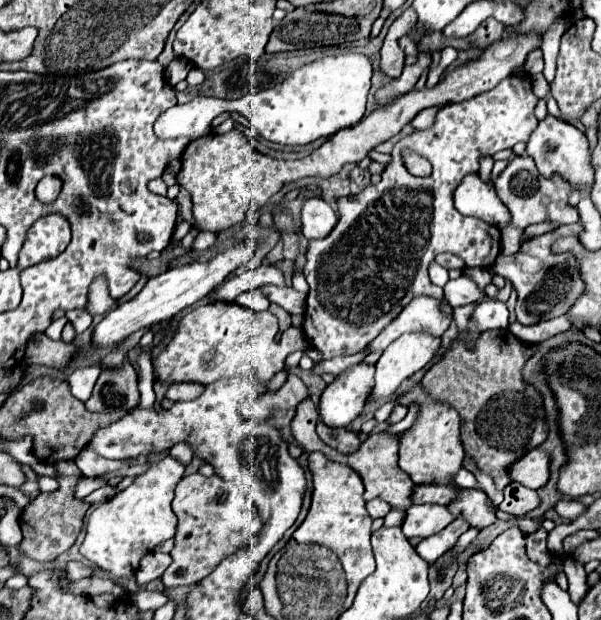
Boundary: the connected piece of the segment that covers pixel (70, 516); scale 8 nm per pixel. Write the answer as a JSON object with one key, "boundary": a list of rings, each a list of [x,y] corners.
{"boundary":[[[61,462],[55,466],[59,472],[59,488],[55,492],[41,492],[35,496],[21,512],[19,526],[23,532],[23,540],[17,546],[19,552],[31,560],[37,562],[51,562],[65,550],[69,550],[81,532],[83,526],[83,516],[89,510],[91,504],[87,504],[83,498],[75,498],[75,486],[81,480],[81,470],[77,468],[75,462]]]}

